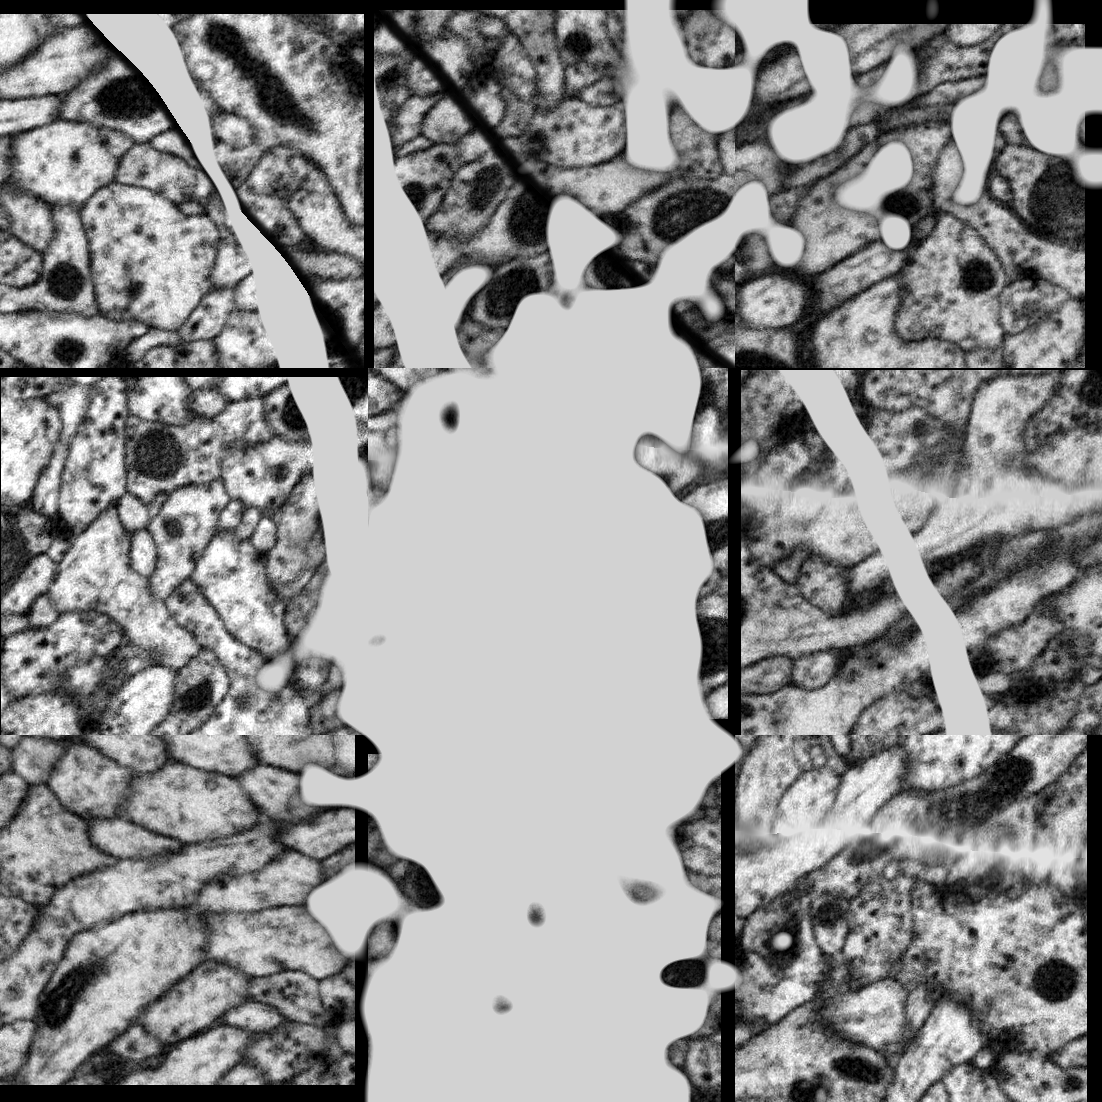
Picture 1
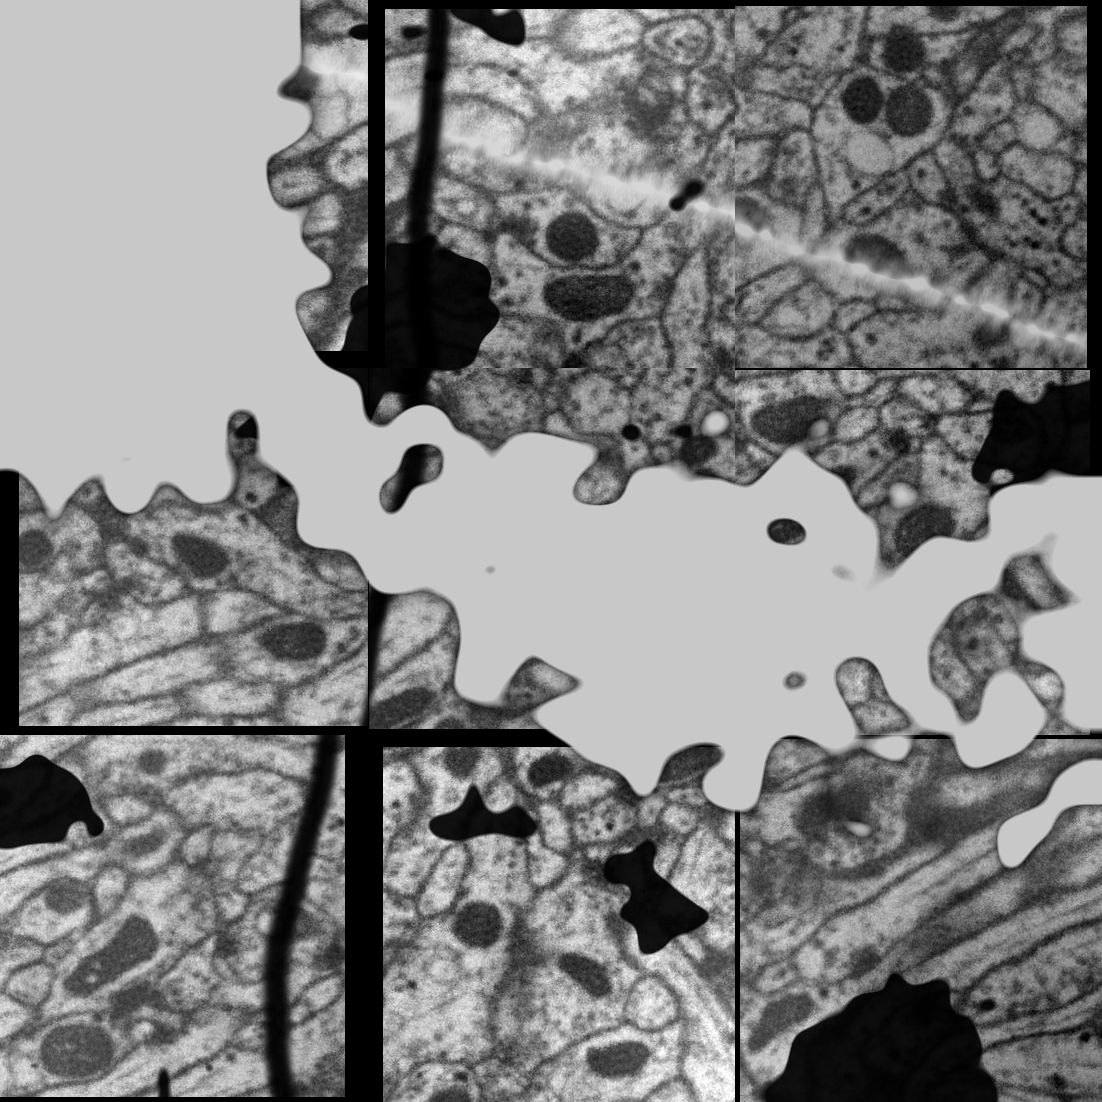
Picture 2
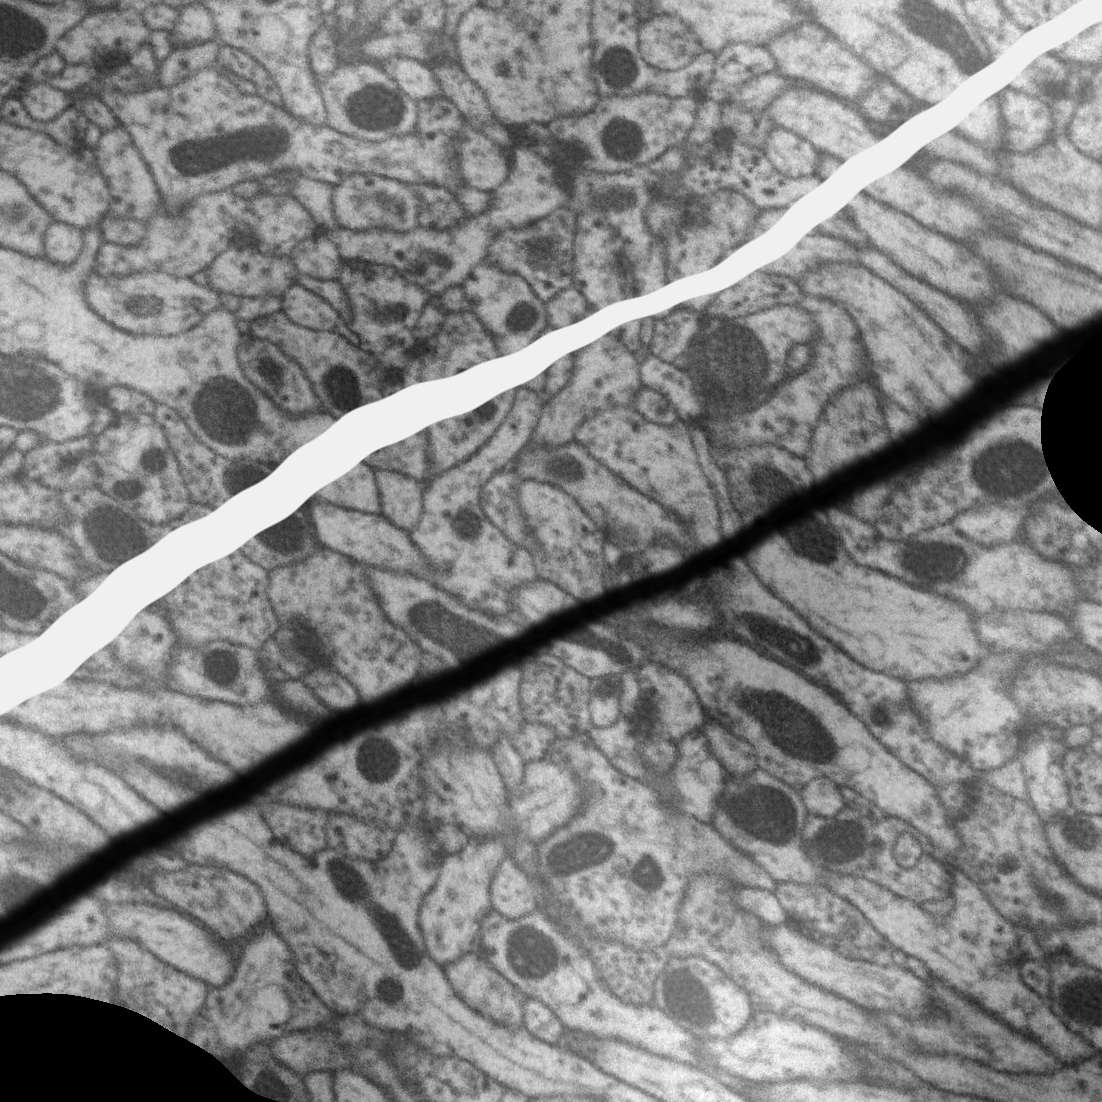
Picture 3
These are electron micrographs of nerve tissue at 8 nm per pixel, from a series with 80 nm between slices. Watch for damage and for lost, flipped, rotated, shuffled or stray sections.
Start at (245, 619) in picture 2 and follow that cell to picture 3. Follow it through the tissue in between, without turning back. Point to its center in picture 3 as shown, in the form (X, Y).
(993, 524)

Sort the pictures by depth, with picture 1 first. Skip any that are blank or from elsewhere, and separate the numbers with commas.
1, 3, 2

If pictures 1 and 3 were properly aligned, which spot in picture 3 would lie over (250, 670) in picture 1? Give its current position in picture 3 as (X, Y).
(461, 492)

